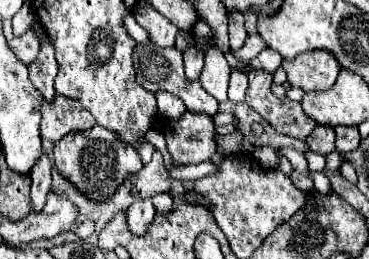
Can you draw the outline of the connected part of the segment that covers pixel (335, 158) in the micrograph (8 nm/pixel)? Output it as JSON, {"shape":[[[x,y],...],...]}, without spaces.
{"shape":[[[337,149],[335,151],[333,151],[332,153],[330,153],[329,155],[327,155],[326,158],[326,165],[325,165],[325,169],[326,170],[337,170],[341,167],[341,165],[343,163],[345,163],[345,161],[349,161],[348,160],[348,155],[349,154],[341,154]]]}

